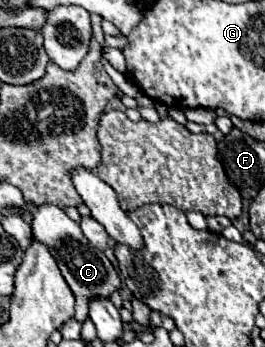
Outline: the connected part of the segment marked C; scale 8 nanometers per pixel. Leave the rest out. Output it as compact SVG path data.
M55 204L37 206L33 210L31 228L33 228L33 238L39 240L41 244L45 244L49 248L51 256L55 256L63 278L67 280L69 288L73 290L73 294L77 298L73 318L83 324L87 320L87 296L109 296L113 290L119 290L121 282L119 282L117 270L113 268L113 264L107 260L107 256L101 250L91 248L89 240L83 236L81 228L79 228L79 224L75 220L71 220L65 214L65 210Z

